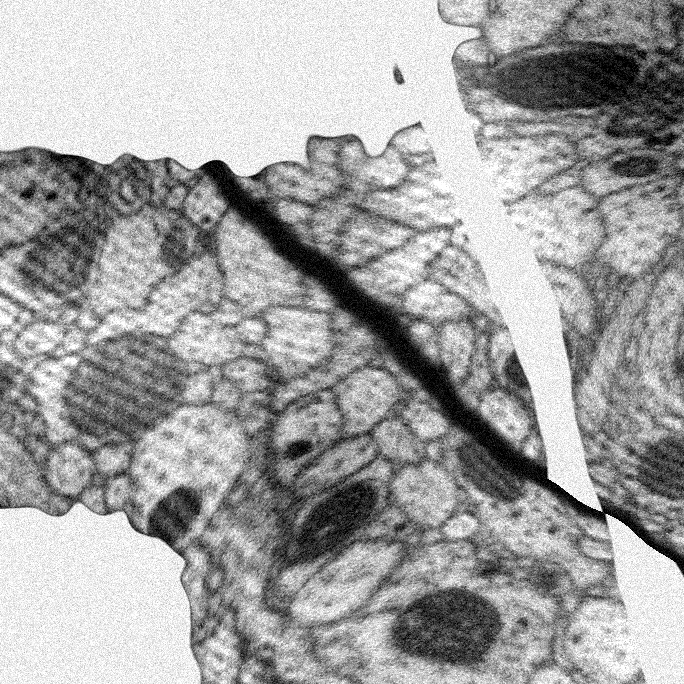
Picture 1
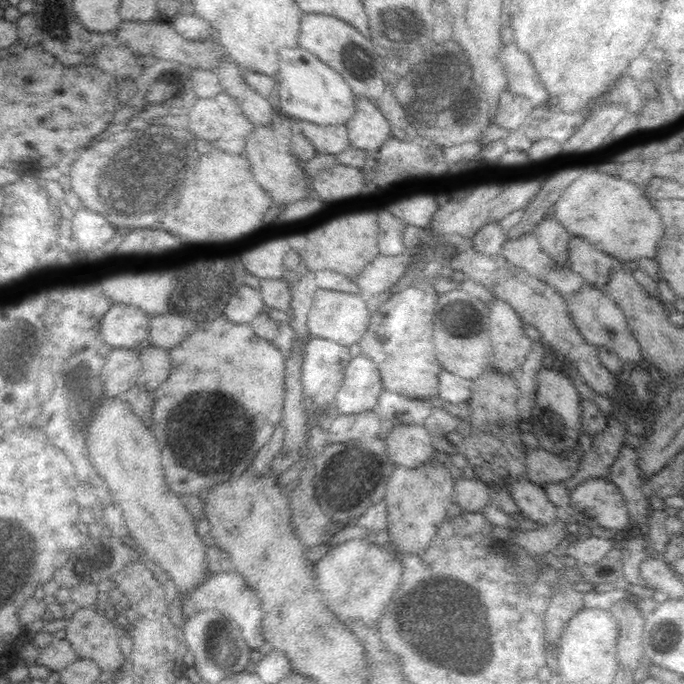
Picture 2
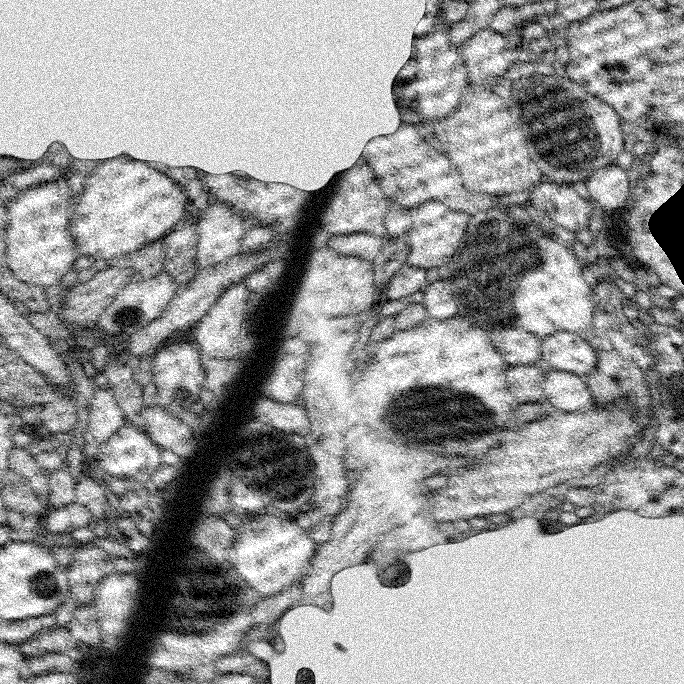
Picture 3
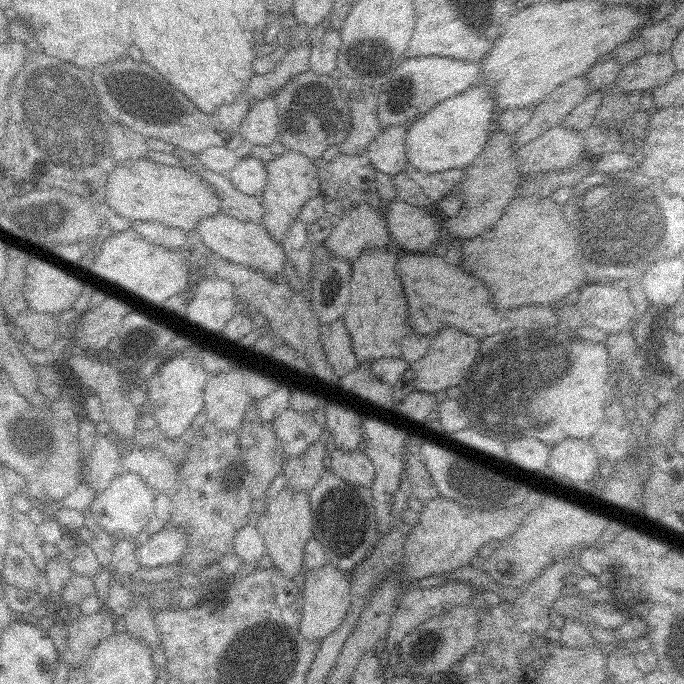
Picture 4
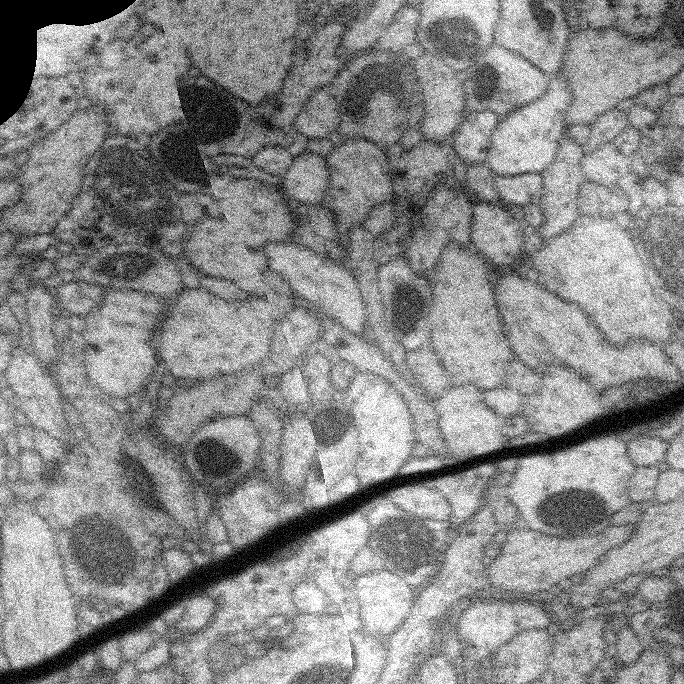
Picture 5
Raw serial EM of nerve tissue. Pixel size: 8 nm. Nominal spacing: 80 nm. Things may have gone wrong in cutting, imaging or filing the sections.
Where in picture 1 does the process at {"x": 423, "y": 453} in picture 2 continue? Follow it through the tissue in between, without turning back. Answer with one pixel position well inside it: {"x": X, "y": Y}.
{"x": 393, "y": 441}

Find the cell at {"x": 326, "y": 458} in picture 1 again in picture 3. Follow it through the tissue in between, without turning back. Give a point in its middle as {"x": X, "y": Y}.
{"x": 293, "y": 418}

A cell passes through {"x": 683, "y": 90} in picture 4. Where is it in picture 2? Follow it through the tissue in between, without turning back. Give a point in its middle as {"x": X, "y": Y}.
{"x": 120, "y": 63}

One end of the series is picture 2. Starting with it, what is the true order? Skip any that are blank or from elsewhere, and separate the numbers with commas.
2, 3, 4, 5, 1

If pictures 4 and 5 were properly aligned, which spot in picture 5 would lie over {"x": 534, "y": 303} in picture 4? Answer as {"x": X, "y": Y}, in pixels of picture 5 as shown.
{"x": 638, "y": 342}

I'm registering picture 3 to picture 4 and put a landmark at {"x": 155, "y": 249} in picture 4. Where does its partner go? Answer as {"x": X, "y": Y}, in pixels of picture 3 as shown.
{"x": 156, "y": 170}

